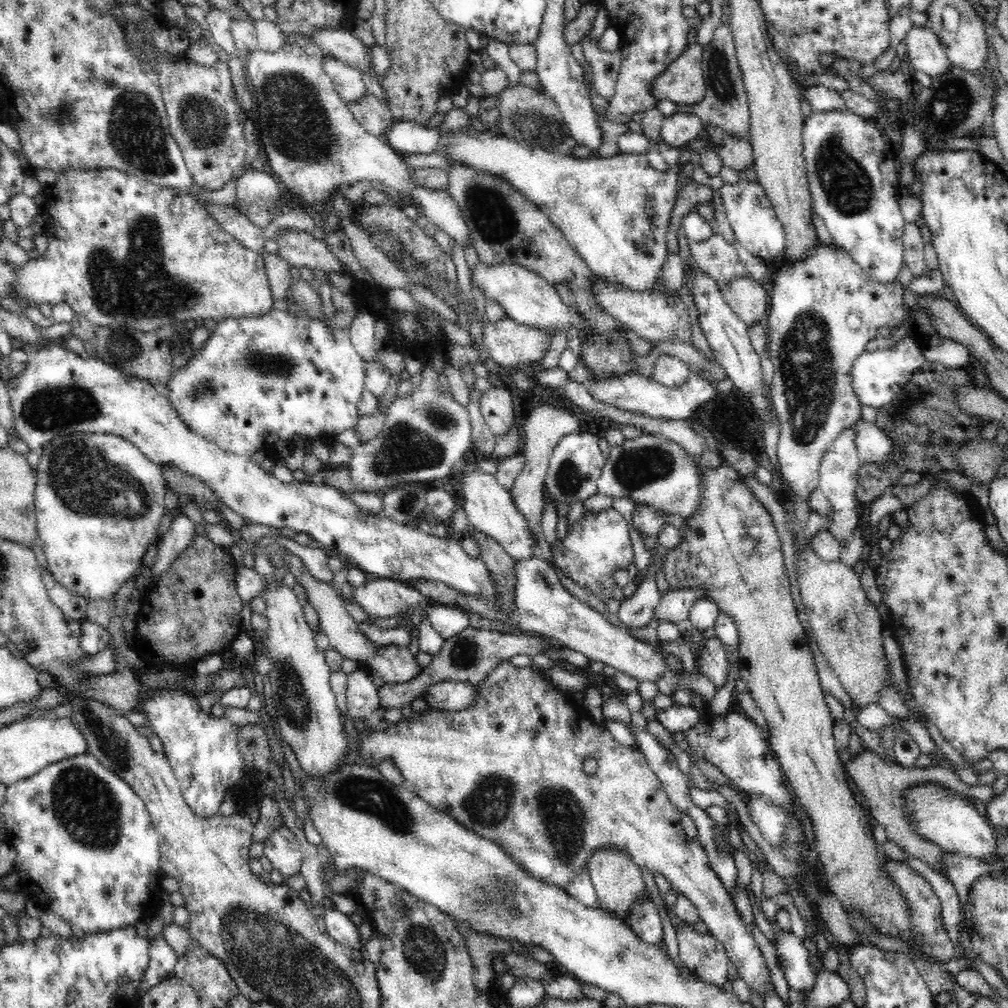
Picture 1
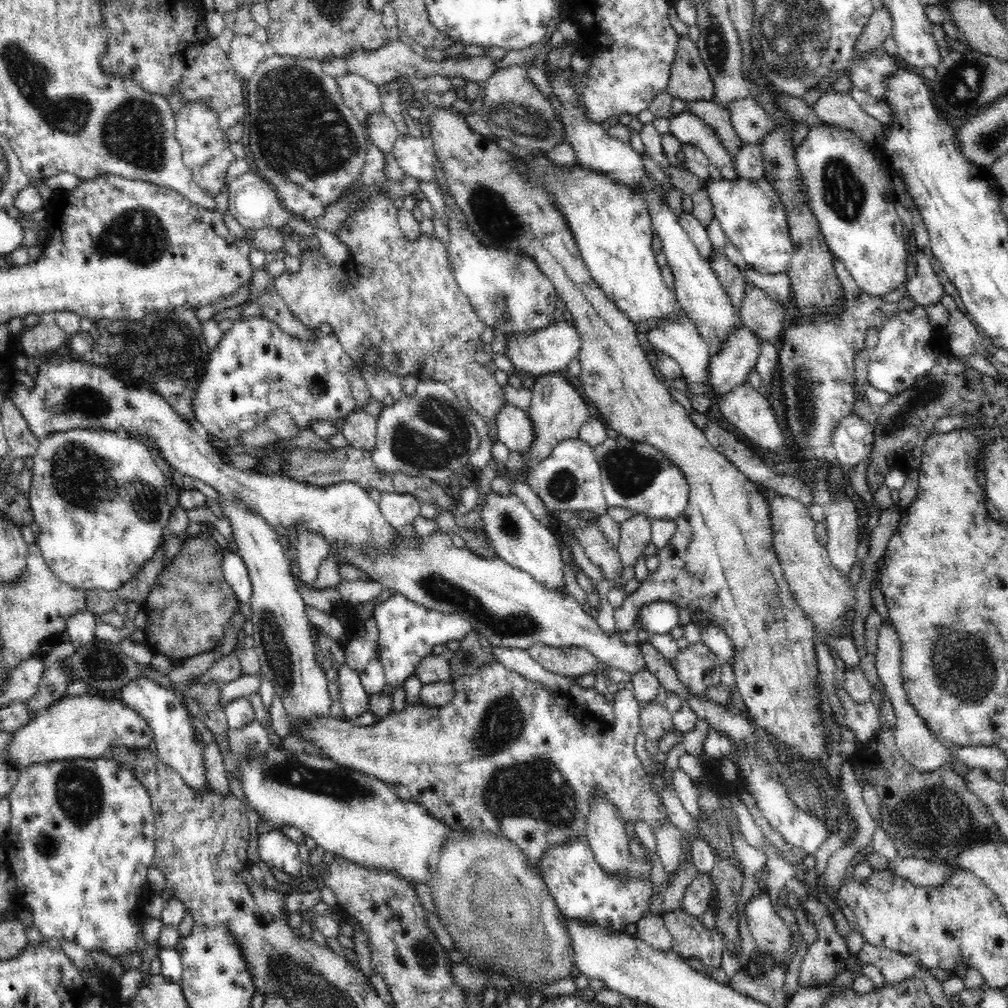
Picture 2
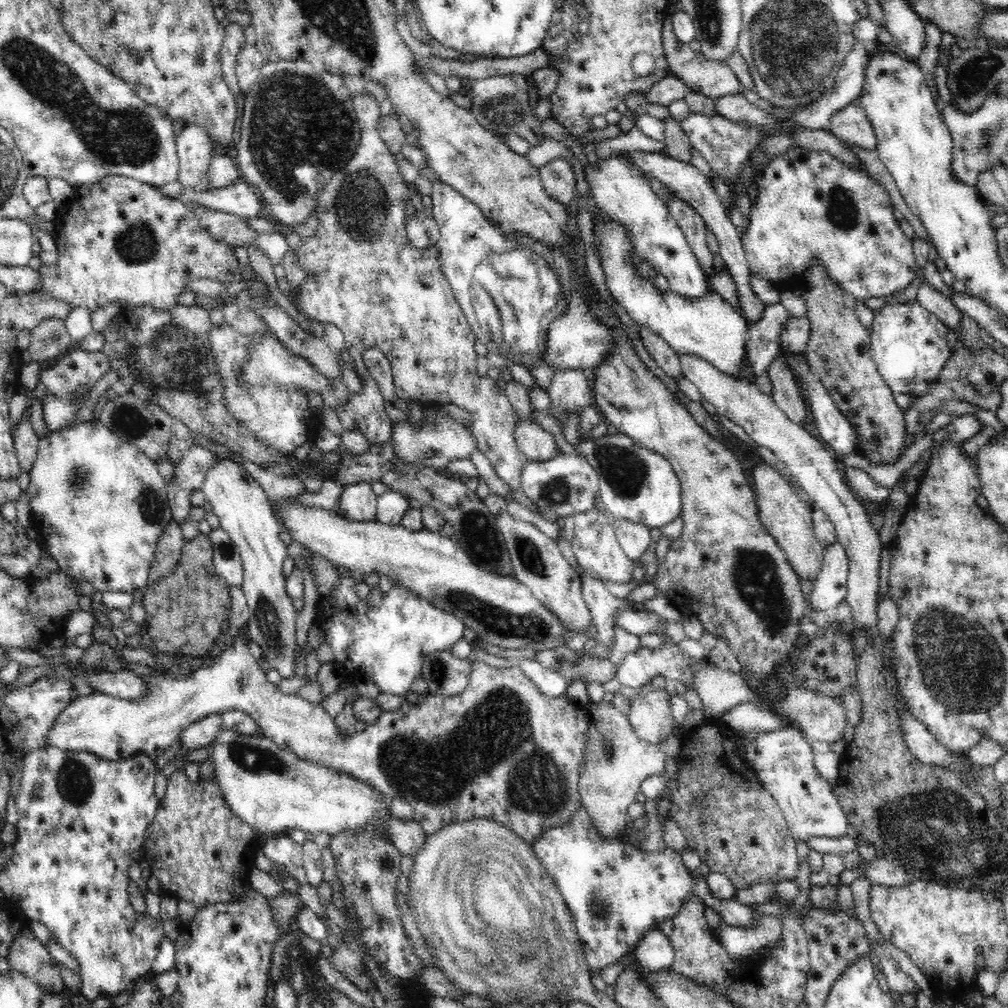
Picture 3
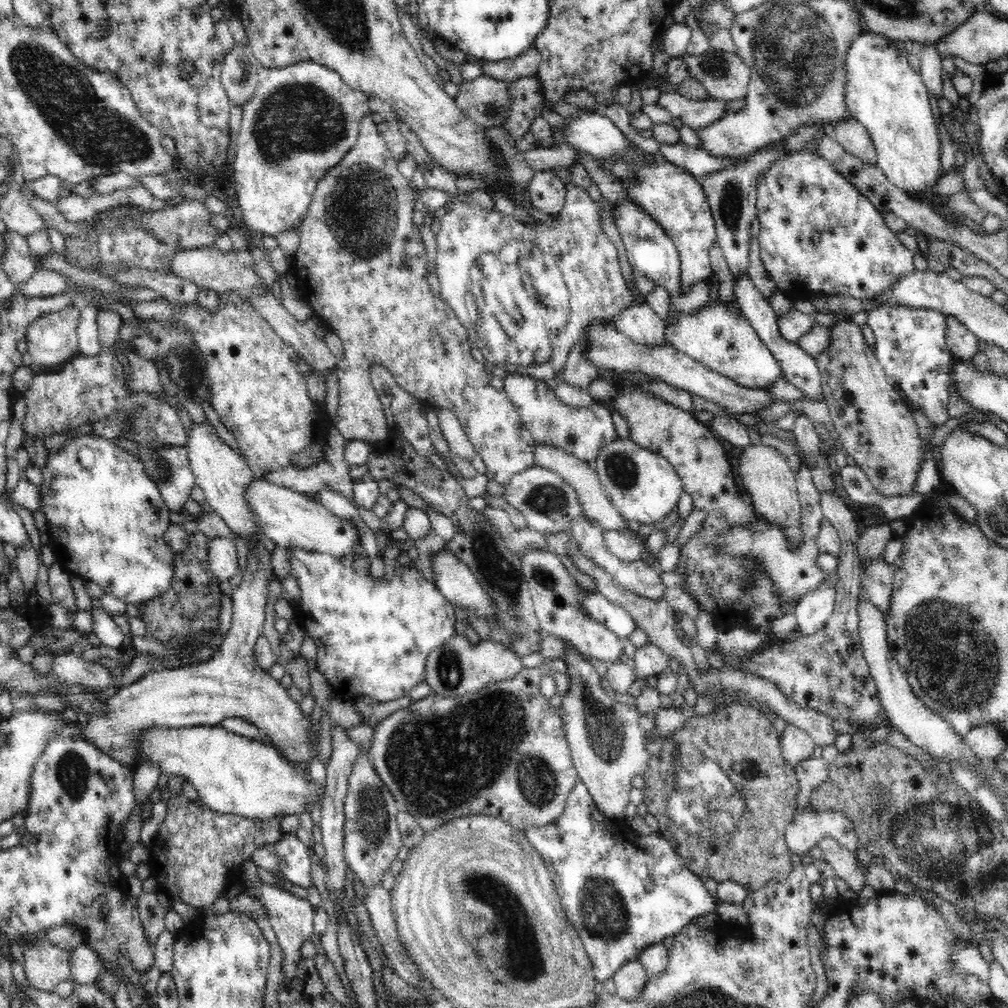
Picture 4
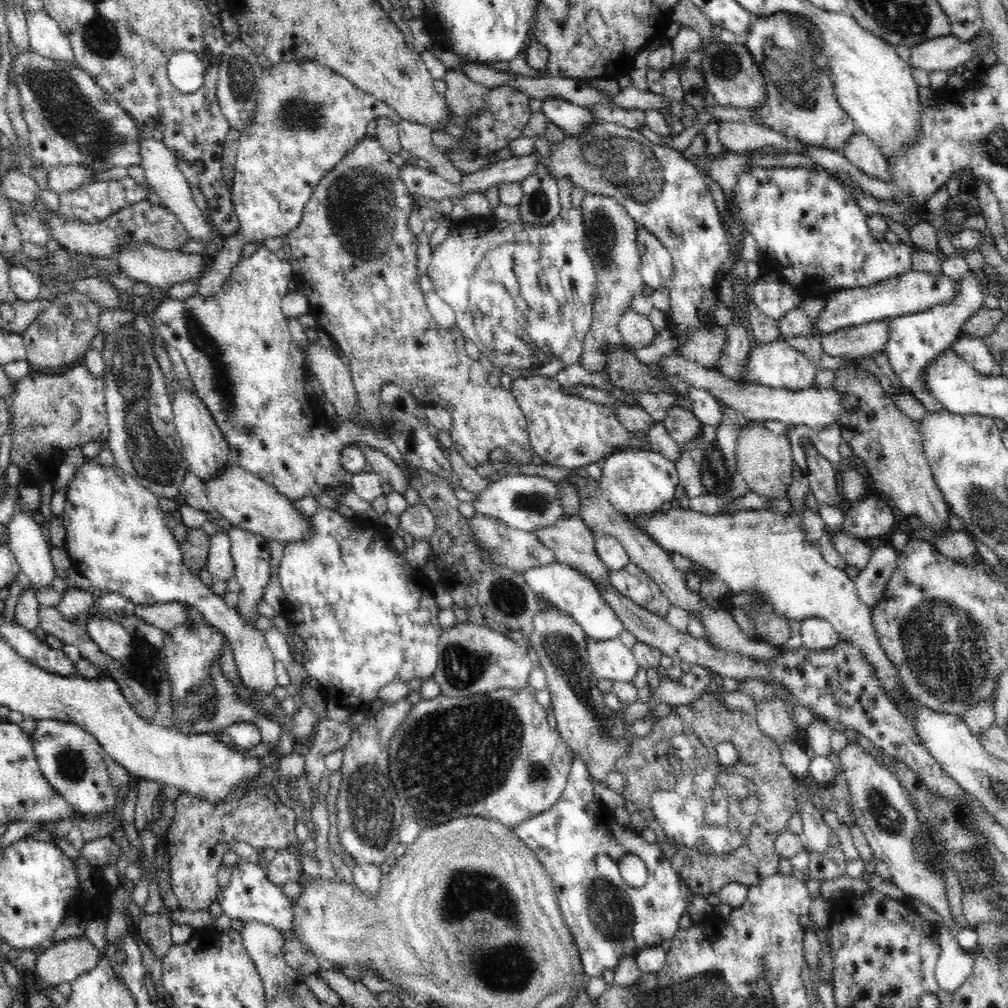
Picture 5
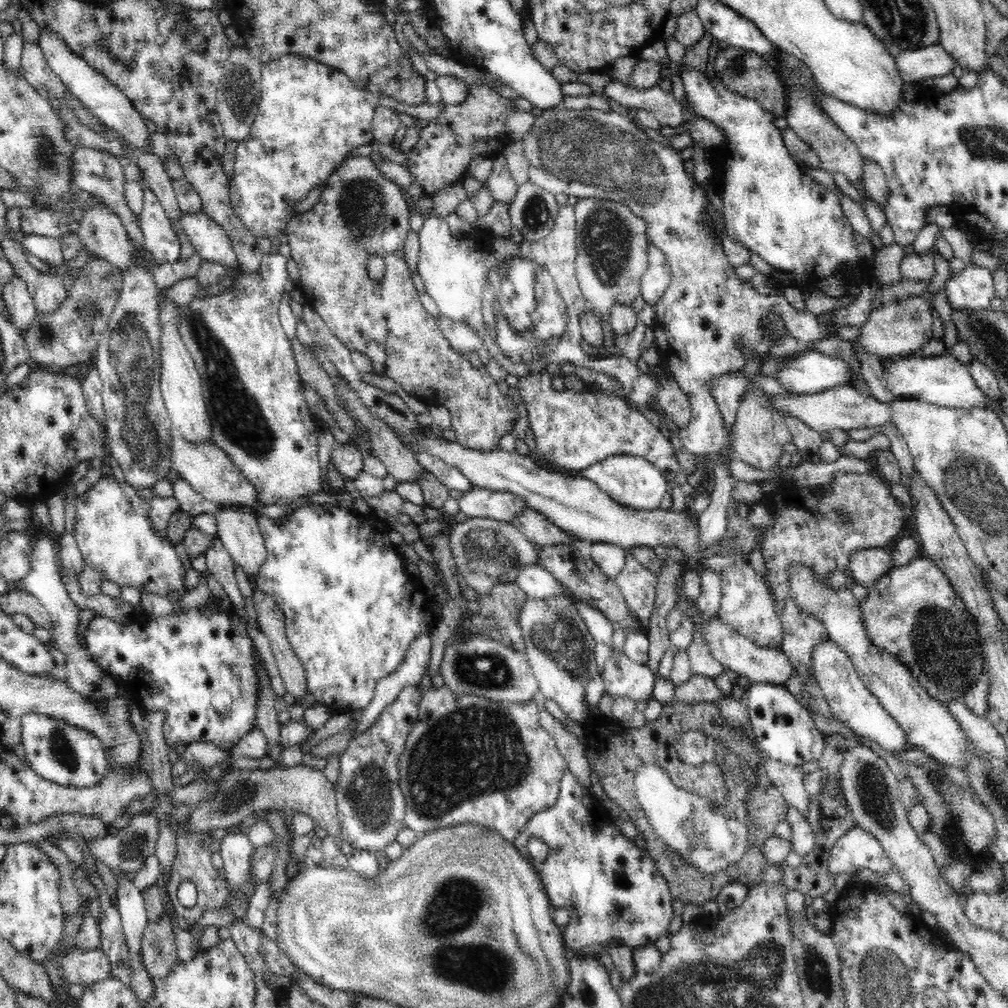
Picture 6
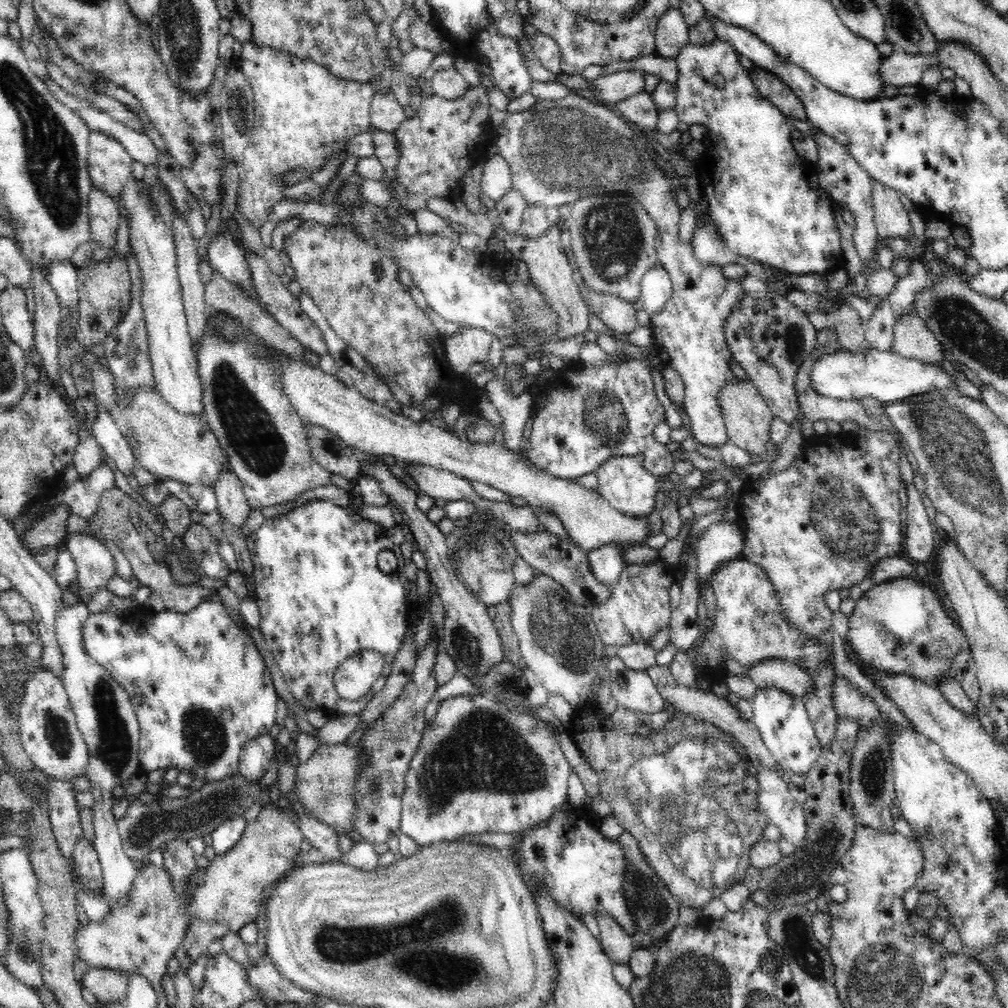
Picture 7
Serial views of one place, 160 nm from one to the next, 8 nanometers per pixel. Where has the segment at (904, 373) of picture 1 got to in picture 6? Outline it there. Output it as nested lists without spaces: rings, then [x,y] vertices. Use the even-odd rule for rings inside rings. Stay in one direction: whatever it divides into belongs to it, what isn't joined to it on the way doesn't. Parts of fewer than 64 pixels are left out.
[[[968,265],[945,282],[950,308],[988,309],[994,296],[994,282],[988,268]]]

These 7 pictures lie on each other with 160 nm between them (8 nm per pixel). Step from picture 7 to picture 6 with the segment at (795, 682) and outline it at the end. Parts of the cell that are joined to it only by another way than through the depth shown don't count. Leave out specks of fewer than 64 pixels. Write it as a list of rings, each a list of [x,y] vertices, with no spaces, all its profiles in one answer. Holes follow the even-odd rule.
[[[682,575],[676,577],[676,604],[675,609],[678,609],[682,614],[686,614],[689,620],[698,629],[700,636],[707,642],[708,648],[712,656],[722,663],[726,670],[732,675],[741,675],[748,678],[751,683],[772,683],[775,685],[784,685],[784,683],[793,674],[793,666],[786,653],[782,650],[778,651],[775,648],[762,648],[744,638],[740,633],[736,633],[734,628],[726,625],[718,615],[711,616],[707,623],[702,619],[702,613],[698,611],[697,602],[688,600],[686,592],[684,592],[684,580]]]

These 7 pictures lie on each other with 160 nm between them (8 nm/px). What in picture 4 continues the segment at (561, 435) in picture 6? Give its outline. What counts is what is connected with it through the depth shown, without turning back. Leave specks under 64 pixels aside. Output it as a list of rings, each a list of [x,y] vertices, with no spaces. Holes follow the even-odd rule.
[[[509,374],[504,380],[503,390],[516,407],[524,426],[531,432],[535,443],[542,447],[554,447],[577,459],[593,463],[604,445],[617,438],[610,410],[598,401],[588,408],[566,406],[551,390],[550,382],[531,376]]]

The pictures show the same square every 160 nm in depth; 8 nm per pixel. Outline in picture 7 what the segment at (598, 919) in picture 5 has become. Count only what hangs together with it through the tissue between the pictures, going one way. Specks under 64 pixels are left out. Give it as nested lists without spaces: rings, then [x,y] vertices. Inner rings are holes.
[[[567,798],[546,820],[538,823],[535,827],[531,827],[521,838],[521,841],[518,841],[519,845],[515,846],[514,849],[518,851],[520,858],[526,858],[526,860],[520,860],[522,869],[526,873],[536,875],[538,881],[542,879],[546,881],[550,885],[554,899],[560,905],[564,905],[566,909],[572,909],[581,919],[586,914],[592,914],[596,917],[600,912],[605,912],[626,933],[633,935],[638,929],[633,924],[632,914],[629,914],[629,910],[625,906],[625,900],[621,896],[621,882],[623,881],[623,869],[625,868],[624,854],[621,852],[621,846],[617,840],[608,839],[602,835],[599,829],[602,819],[597,813],[596,805],[592,805],[590,808],[576,808]],[[540,848],[544,850],[544,858],[536,860],[534,852],[540,850]]]

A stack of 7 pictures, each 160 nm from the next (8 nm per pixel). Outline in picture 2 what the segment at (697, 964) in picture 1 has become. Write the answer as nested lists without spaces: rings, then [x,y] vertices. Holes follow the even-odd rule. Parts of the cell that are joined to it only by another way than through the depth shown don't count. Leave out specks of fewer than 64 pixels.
[[[683,905],[663,915],[672,936],[674,953],[693,959],[704,966],[721,968],[723,937],[715,929],[709,930],[699,916],[687,912]]]

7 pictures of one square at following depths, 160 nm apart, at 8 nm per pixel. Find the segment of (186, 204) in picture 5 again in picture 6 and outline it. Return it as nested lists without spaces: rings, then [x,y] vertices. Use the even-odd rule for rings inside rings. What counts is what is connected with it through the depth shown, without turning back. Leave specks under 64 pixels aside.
[[[40,27],[40,45],[43,56],[46,58],[51,71],[69,88],[69,91],[80,101],[84,107],[92,111],[110,129],[118,131],[122,136],[141,152],[150,154],[150,135],[144,124],[142,116],[134,109],[130,99],[114,86],[104,75],[95,71],[84,59],[73,55],[66,45],[54,35],[50,27]],[[204,211],[197,214],[181,214],[181,224],[186,236],[203,261],[220,262],[237,269],[238,256],[228,234]]]

